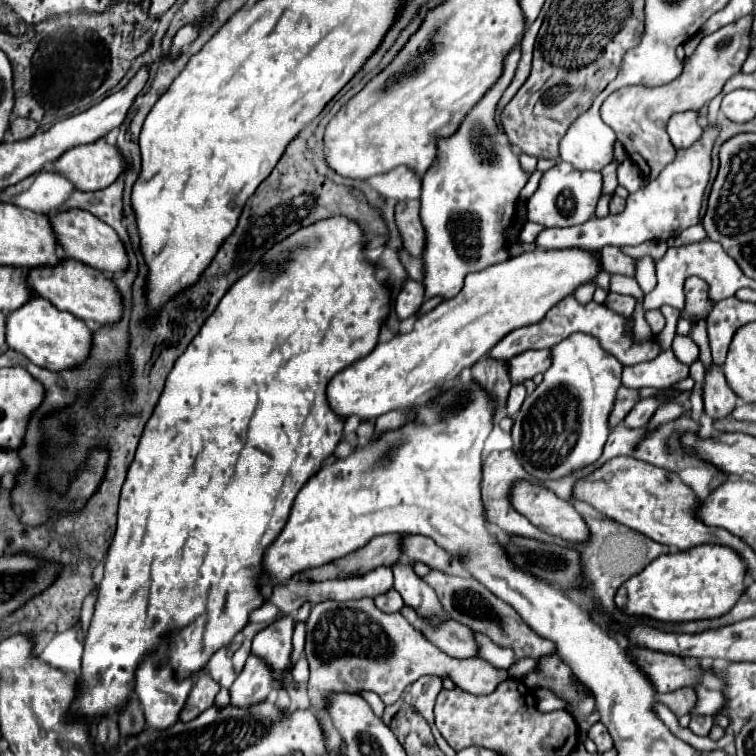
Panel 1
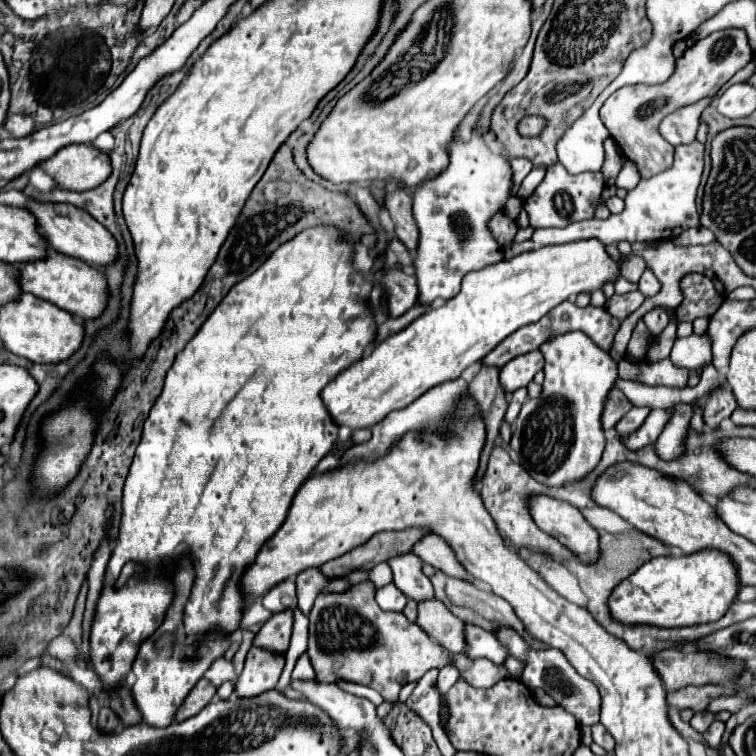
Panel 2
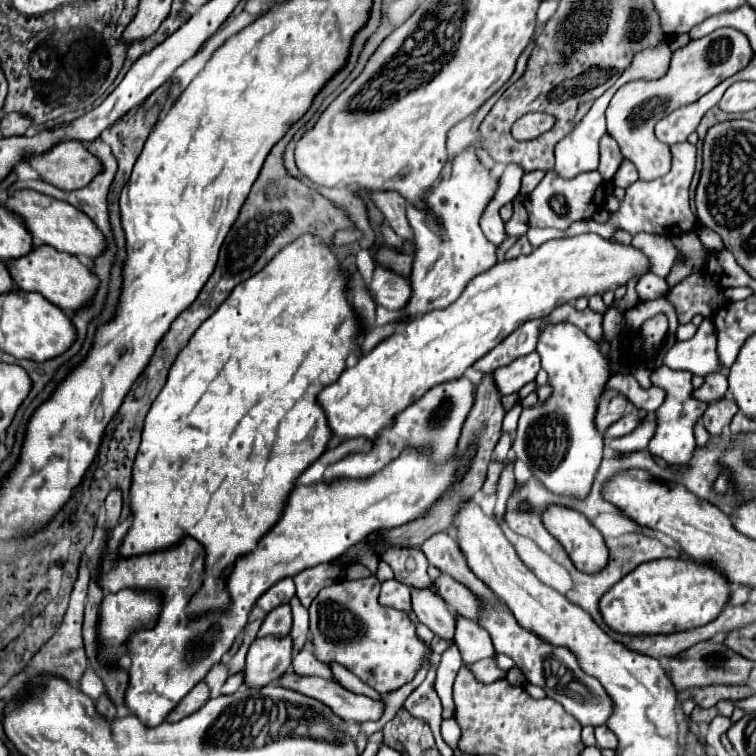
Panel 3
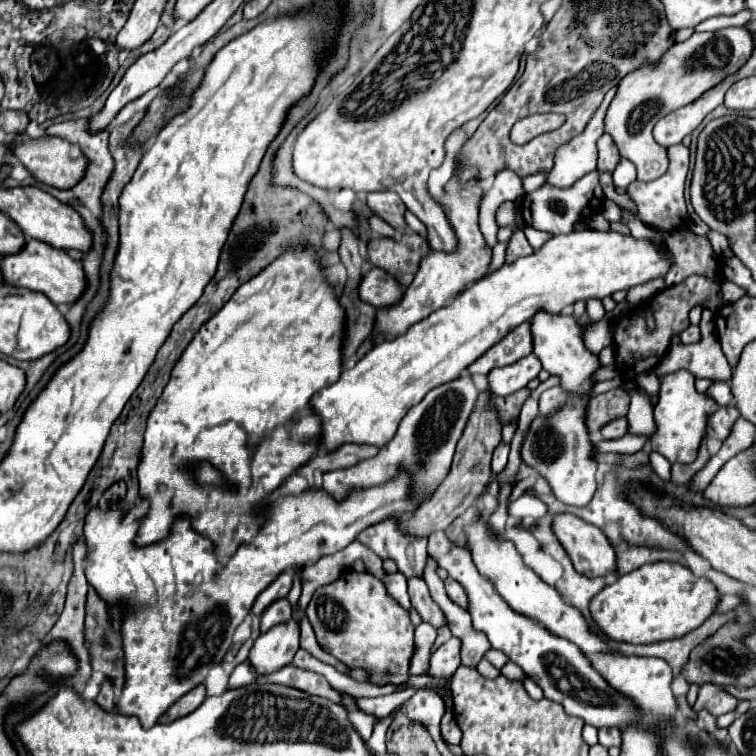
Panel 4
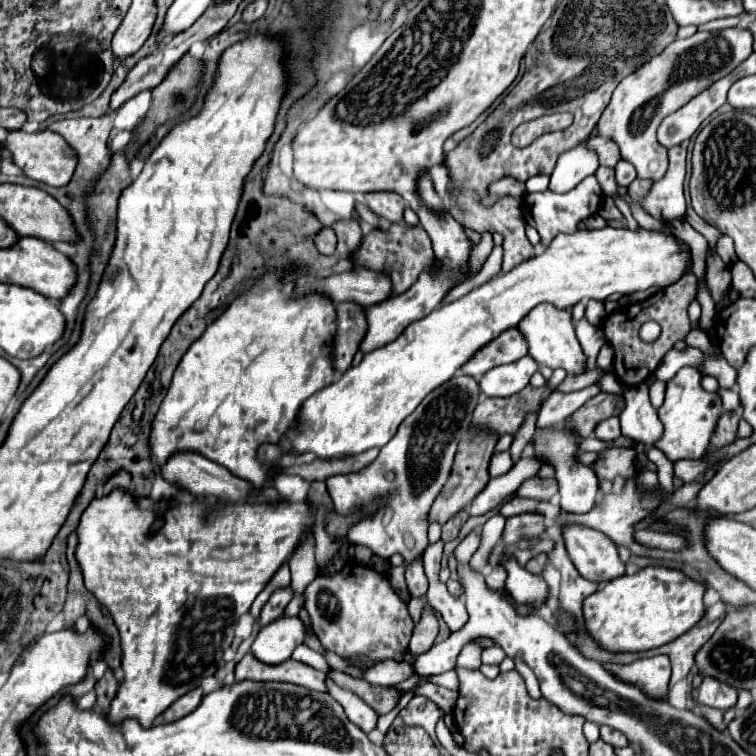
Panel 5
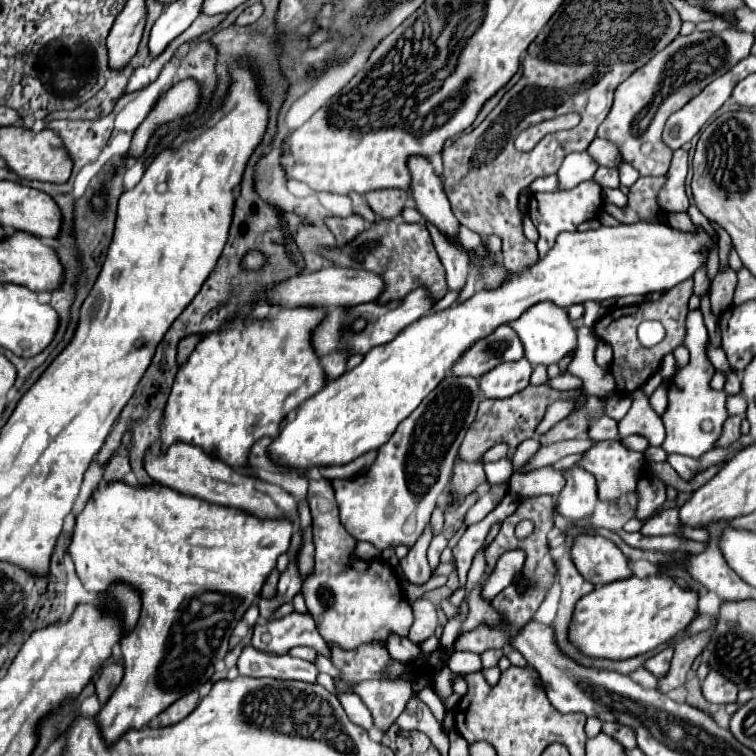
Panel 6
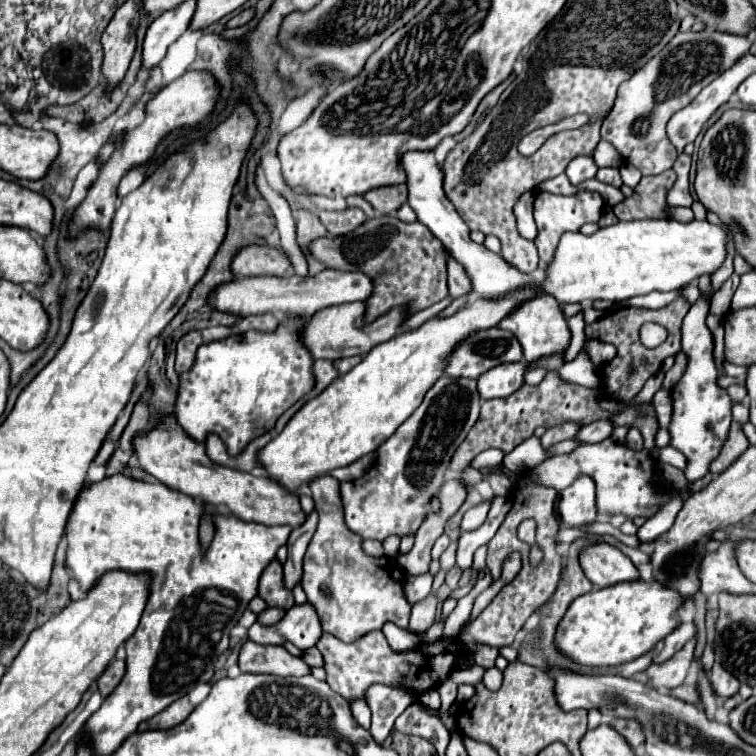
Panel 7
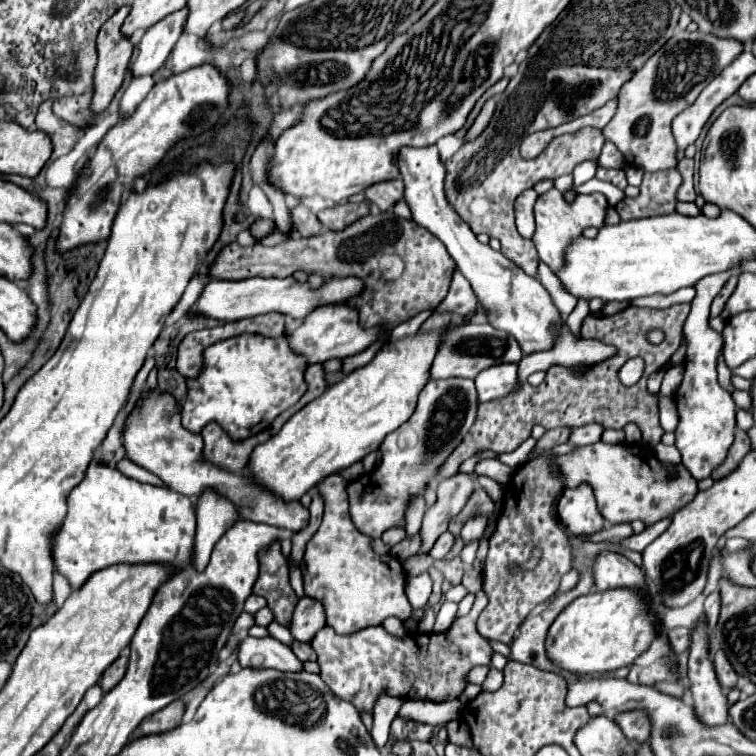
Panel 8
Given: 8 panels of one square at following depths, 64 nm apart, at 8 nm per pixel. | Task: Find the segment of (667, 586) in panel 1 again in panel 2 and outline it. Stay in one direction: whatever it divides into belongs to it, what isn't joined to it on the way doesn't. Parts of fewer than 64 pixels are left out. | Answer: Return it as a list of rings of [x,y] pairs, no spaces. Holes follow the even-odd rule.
[[[716,550],[688,556],[654,558],[622,580],[610,594],[608,608],[616,622],[626,626],[648,624],[658,628],[682,628],[720,620],[738,592],[738,578],[730,558]]]

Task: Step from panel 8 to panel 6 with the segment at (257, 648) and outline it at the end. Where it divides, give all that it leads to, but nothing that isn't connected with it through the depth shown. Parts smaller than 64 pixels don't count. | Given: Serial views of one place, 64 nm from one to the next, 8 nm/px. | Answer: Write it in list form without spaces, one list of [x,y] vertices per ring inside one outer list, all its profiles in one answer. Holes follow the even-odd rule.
[[[246,646],[238,658],[238,672],[242,676],[270,676],[280,680],[316,682],[316,666],[312,662],[288,656],[270,656],[270,652],[258,652],[254,646]]]

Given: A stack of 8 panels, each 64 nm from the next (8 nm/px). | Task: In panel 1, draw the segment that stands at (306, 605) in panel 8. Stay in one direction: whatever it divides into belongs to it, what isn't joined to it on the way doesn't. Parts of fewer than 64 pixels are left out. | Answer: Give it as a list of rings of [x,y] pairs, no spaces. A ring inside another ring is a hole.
[[[250,654],[244,670],[238,674],[236,682],[230,686],[230,696],[234,706],[252,706],[262,702],[274,690],[274,676],[270,668],[258,660],[258,656]]]

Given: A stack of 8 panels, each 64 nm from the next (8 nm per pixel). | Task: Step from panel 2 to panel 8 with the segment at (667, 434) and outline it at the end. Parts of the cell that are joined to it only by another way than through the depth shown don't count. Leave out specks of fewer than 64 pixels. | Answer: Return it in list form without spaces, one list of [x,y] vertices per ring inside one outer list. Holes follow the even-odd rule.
[[[722,272],[714,276],[706,276],[694,284],[696,296],[692,300],[692,310],[684,326],[684,338],[688,340],[684,380],[674,394],[680,422],[676,428],[676,448],[682,454],[682,464],[690,470],[696,480],[704,480],[712,474],[722,460],[726,460],[730,444],[734,444],[736,432],[736,404],[732,396],[718,384],[718,356],[724,348],[724,336],[708,326],[710,304],[714,296],[720,292],[724,282],[732,276],[732,272]]]

